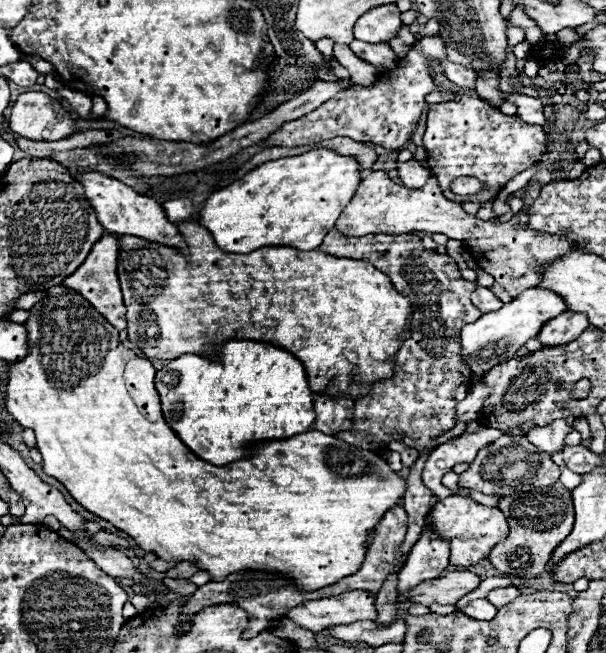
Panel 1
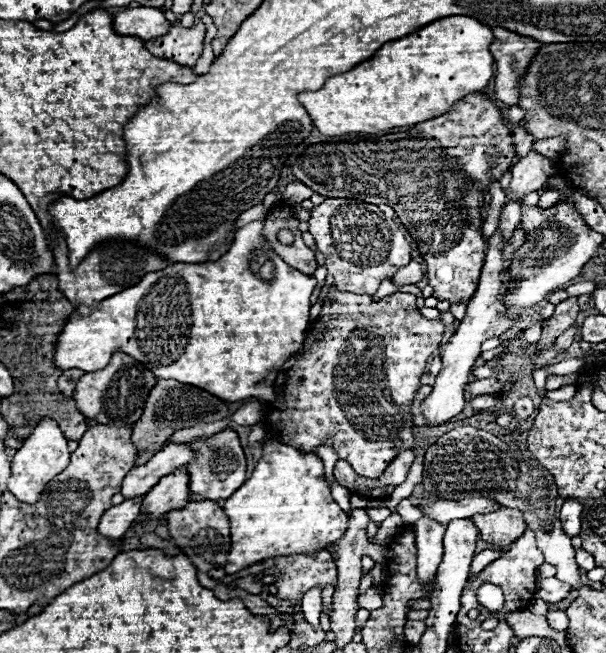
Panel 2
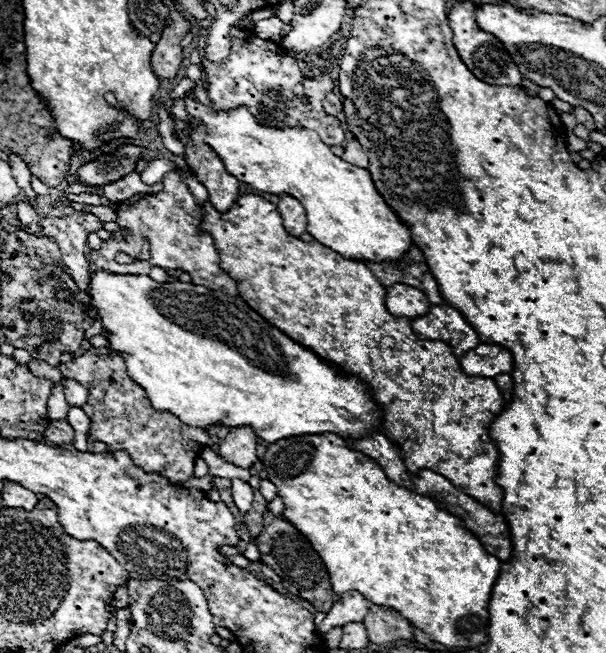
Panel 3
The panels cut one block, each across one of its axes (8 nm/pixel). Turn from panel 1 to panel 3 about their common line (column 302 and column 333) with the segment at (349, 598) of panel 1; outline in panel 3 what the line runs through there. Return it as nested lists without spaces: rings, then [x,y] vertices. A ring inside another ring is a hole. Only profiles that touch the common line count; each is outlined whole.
[[[354,590],[344,592],[344,594],[340,594],[338,602],[332,604],[326,618],[320,622],[318,632],[326,634],[334,626],[344,626],[348,622],[362,622],[366,612],[368,612],[368,600],[364,600],[364,596],[360,596],[360,592],[354,592]]]

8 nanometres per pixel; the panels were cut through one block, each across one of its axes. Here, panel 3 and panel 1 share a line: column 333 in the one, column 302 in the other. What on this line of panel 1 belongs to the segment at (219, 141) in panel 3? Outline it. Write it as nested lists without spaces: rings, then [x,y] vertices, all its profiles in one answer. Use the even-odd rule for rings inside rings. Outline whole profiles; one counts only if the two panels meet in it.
[[[312,148],[304,154],[296,156],[284,156],[278,160],[264,162],[244,174],[234,184],[216,190],[204,204],[204,208],[198,212],[198,222],[206,226],[206,230],[212,234],[214,242],[224,252],[236,252],[246,254],[254,252],[262,246],[294,246],[298,250],[316,250],[326,232],[330,232],[346,204],[352,200],[358,184],[362,180],[358,160],[354,156],[342,156],[330,148]]]

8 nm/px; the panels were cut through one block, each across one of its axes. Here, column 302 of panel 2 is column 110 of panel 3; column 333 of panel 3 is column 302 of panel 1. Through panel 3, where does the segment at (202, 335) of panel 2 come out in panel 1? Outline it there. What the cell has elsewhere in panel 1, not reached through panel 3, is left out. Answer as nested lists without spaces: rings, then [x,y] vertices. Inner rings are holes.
[[[236,338],[214,348],[208,342],[208,354],[178,356],[156,372],[162,414],[196,456],[224,466],[246,456],[246,448],[254,442],[290,438],[310,430],[316,416],[312,390],[296,356],[270,344]]]

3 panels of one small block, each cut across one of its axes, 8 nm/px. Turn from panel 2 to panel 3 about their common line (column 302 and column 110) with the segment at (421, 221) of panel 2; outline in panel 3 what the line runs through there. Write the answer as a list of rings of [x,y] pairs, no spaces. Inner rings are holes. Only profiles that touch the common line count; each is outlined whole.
[[[122,144],[110,154],[82,164],[76,178],[86,186],[106,186],[136,170],[136,162],[142,158],[142,148],[136,144]]]

